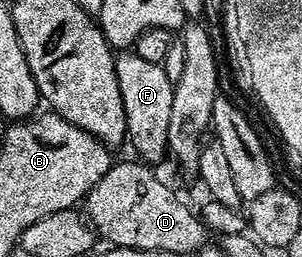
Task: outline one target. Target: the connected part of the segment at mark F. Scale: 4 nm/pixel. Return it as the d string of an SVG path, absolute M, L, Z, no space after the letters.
M129 49L116 56L117 64L115 73L119 77L119 93L123 97L123 109L127 121L127 143L133 146L133 151L138 160L146 165L157 165L161 158L166 158L169 150L167 141L167 124L171 122L171 97L173 96L174 83L169 80L164 66L155 61L147 61L139 57L136 50Z

